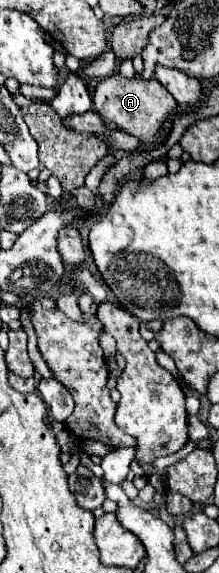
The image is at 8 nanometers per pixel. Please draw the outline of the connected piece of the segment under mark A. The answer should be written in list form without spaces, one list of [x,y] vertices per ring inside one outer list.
[[[114,73],[96,85],[92,103],[94,103],[94,109],[100,113],[100,117],[116,123],[118,129],[134,135],[136,139],[140,139],[144,143],[152,143],[160,133],[162,121],[168,119],[172,115],[172,111],[176,111],[174,97],[158,81],[142,79],[138,75],[128,79],[120,73]]]

